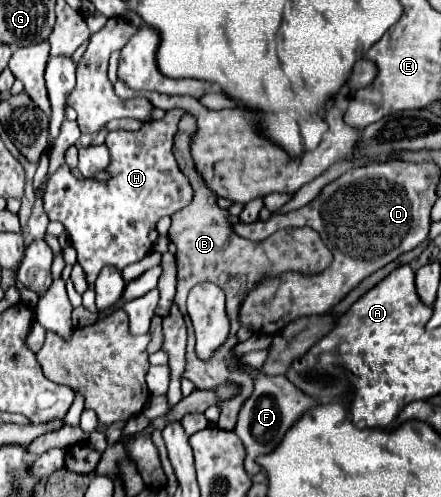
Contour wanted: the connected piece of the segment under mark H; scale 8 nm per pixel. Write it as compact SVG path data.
M175 108L161 120L147 122L137 132L115 130L105 138L111 162L105 168L111 178L99 182L95 178L75 178L67 164L63 164L47 182L43 196L43 206L49 220L57 220L65 226L71 236L71 246L77 250L77 262L85 270L89 284L95 282L97 274L105 264L113 264L123 270L127 264L139 262L151 252L149 232L155 228L159 218L175 214L185 208L193 190L189 180L177 168L173 158L173 136L177 132L177 122L185 110Z

